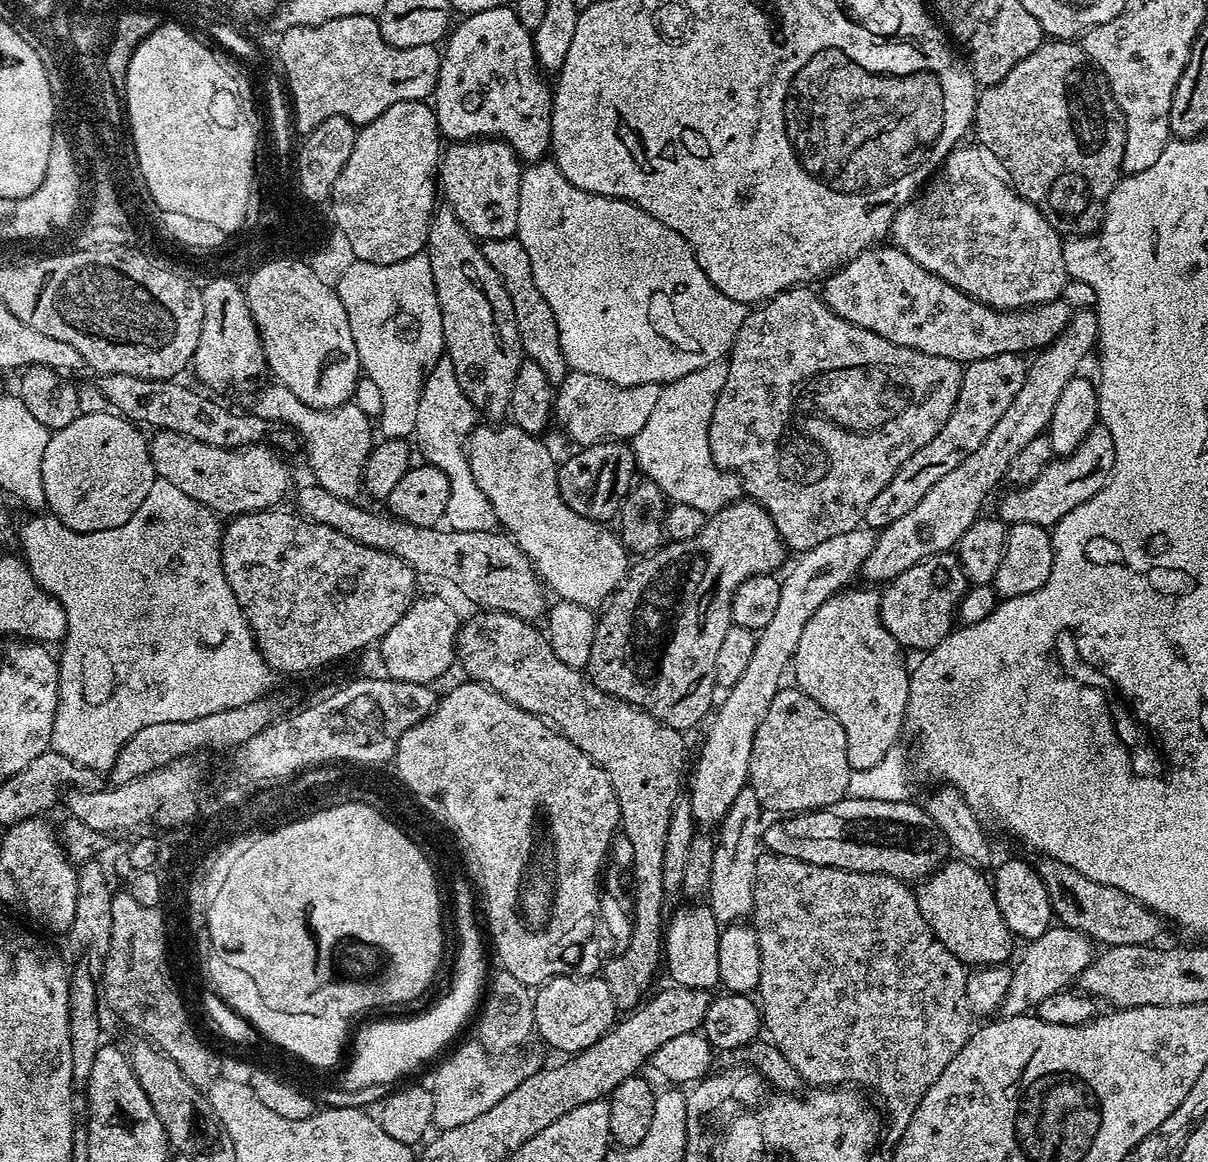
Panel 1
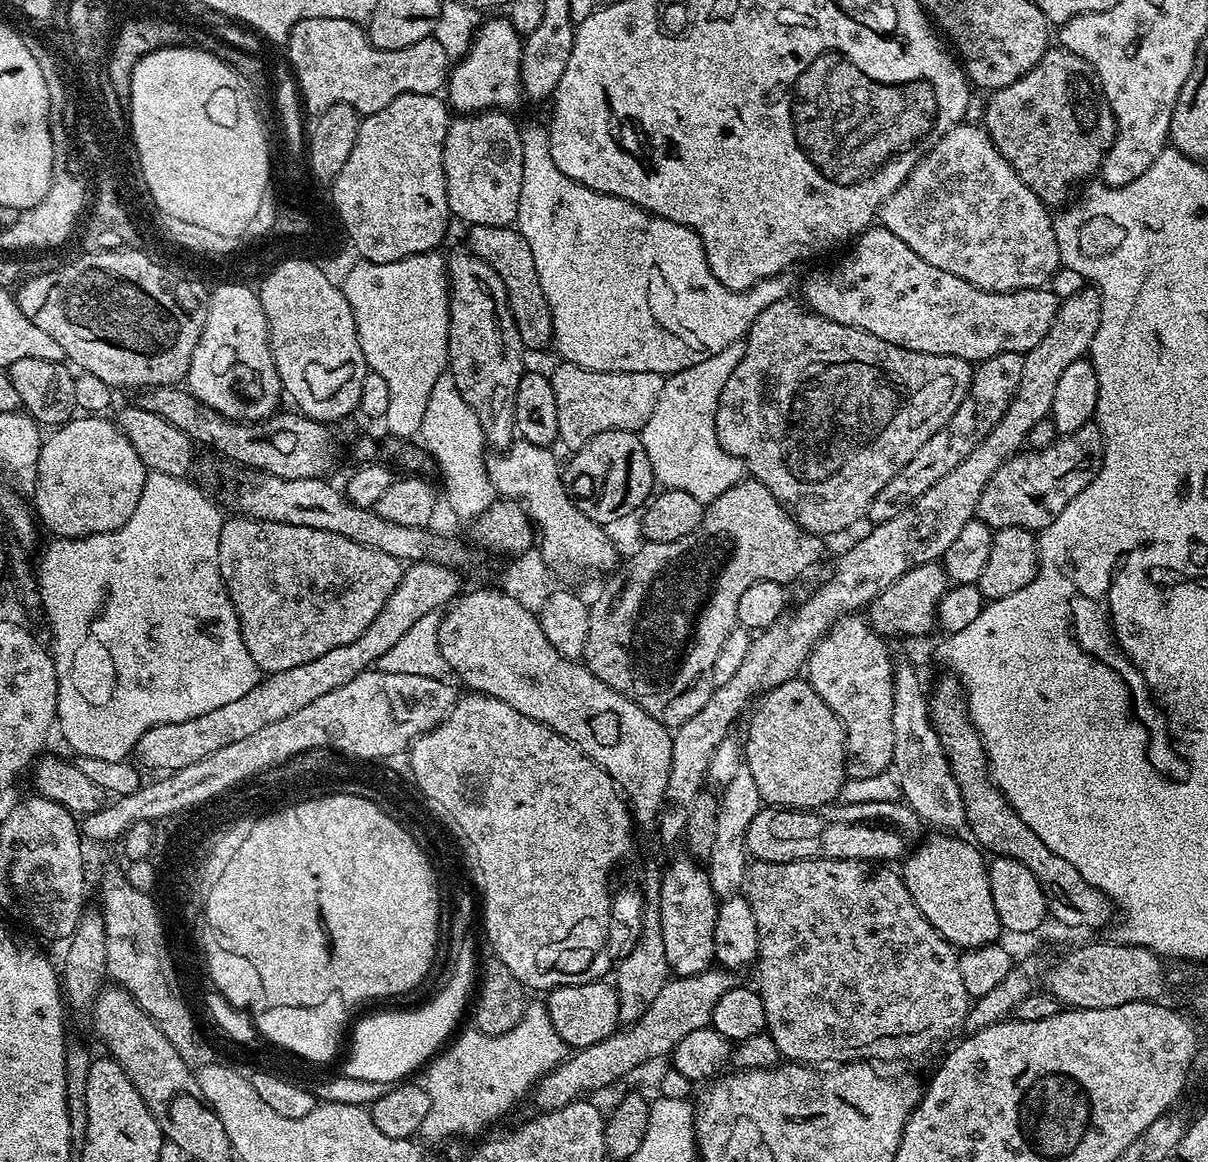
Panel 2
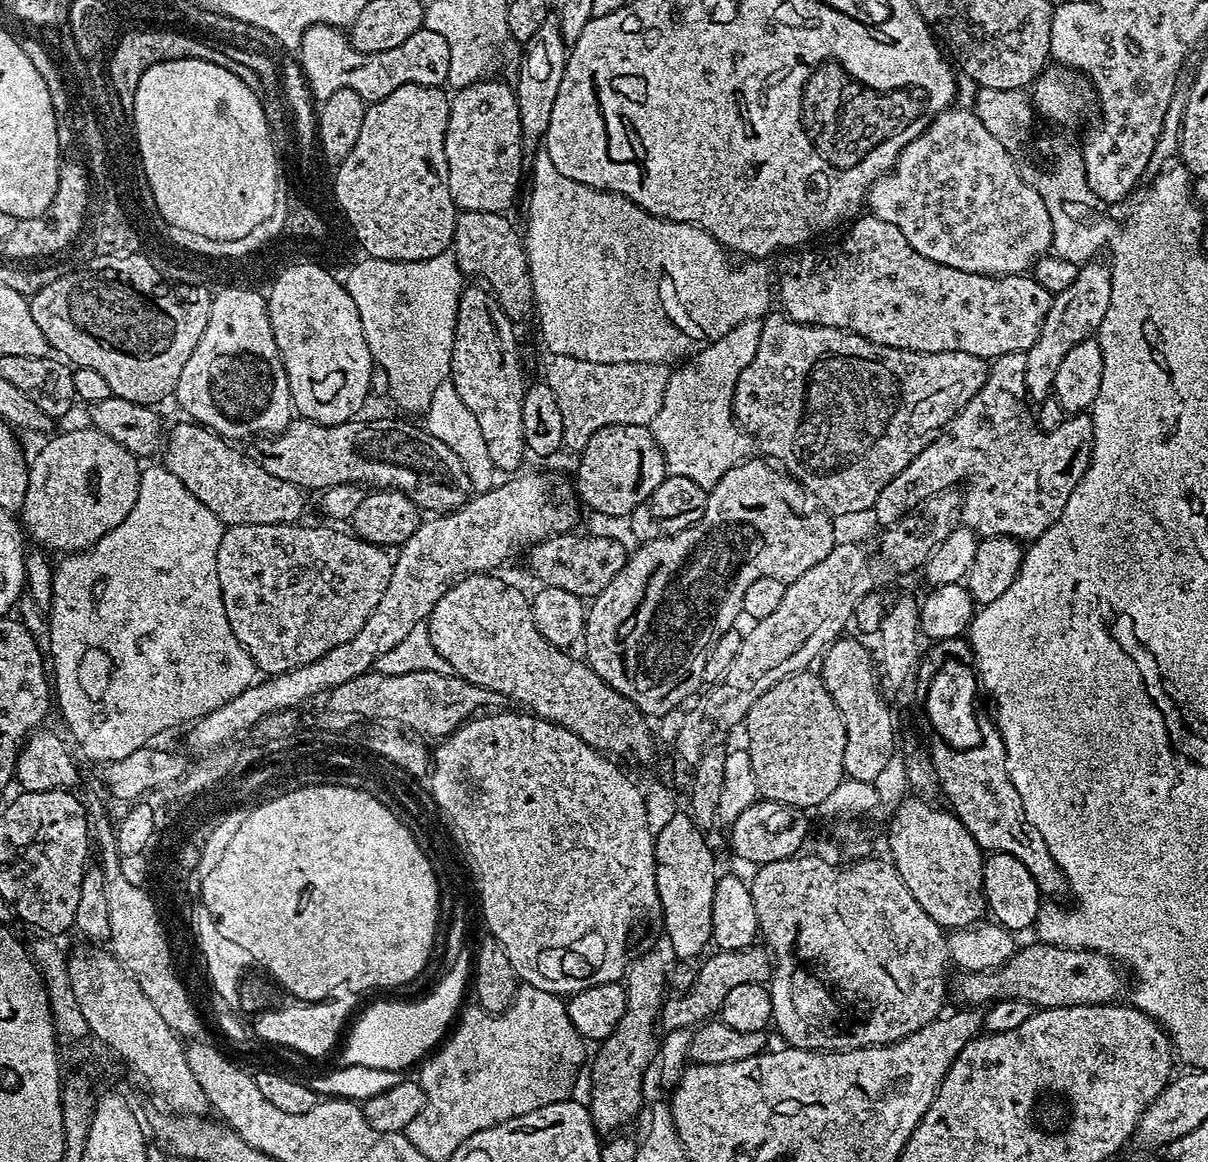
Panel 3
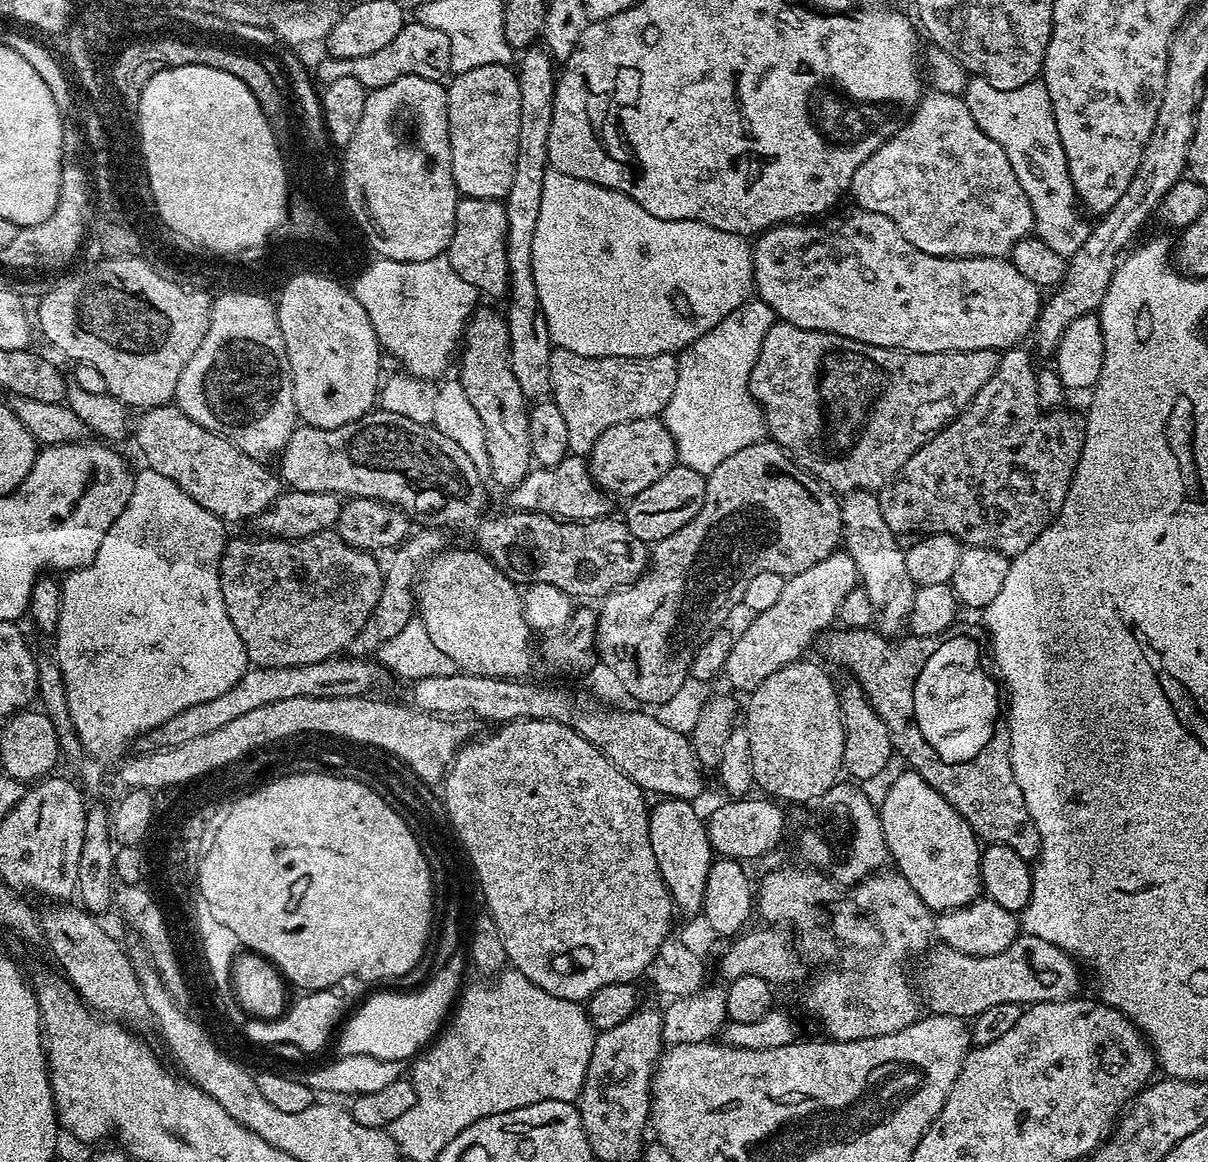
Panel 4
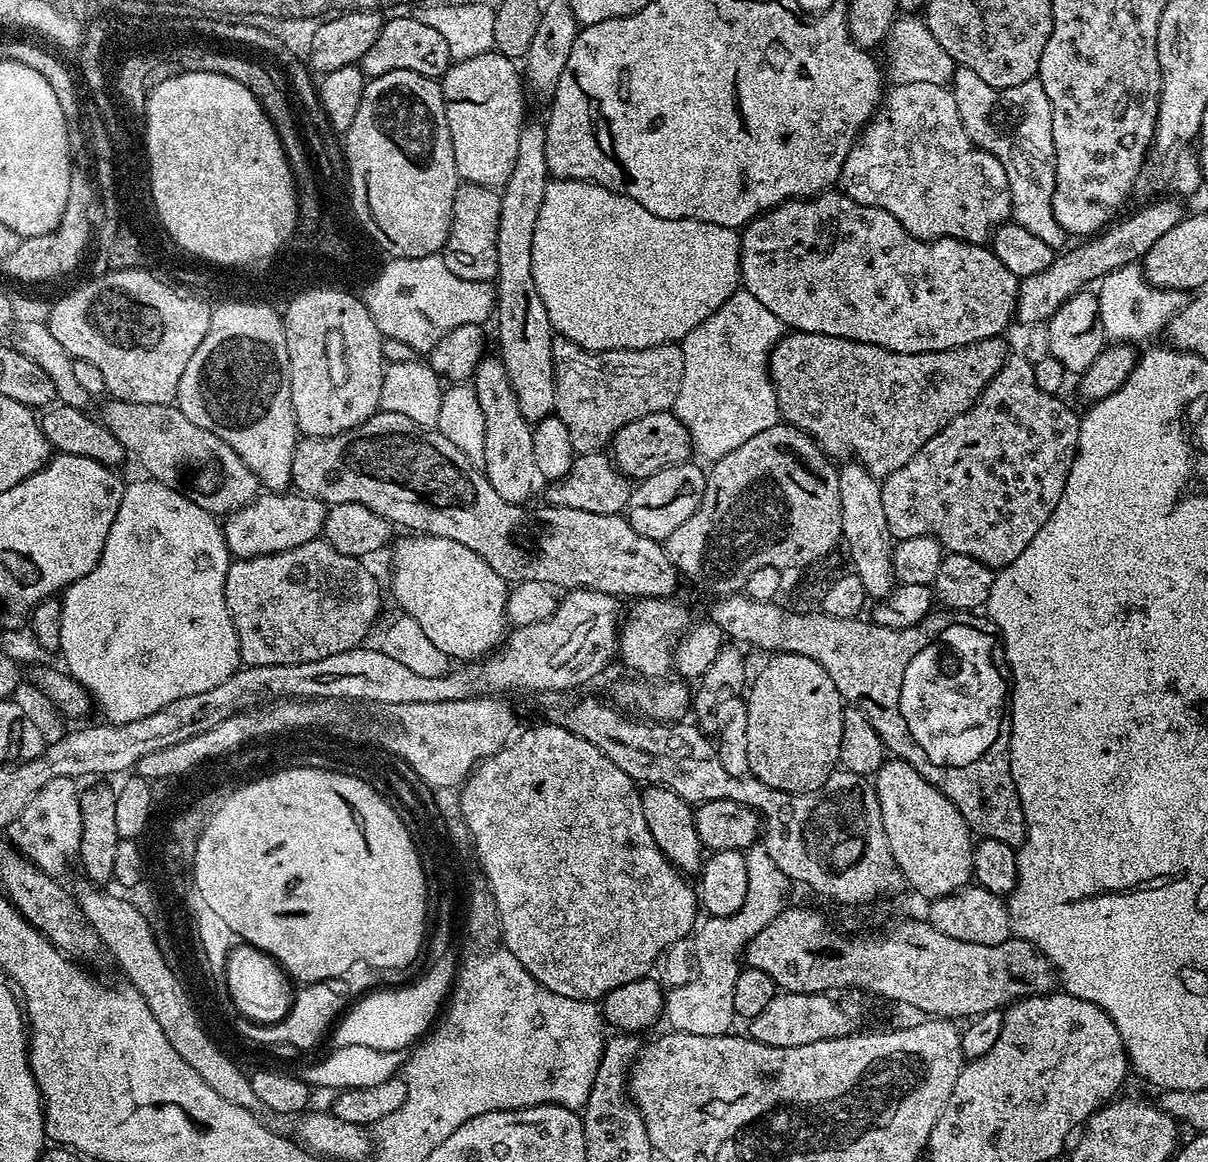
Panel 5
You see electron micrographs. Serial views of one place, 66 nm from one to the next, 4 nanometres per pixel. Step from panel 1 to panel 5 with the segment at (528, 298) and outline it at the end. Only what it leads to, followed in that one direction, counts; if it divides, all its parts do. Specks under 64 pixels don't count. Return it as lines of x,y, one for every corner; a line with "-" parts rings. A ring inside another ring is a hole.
461,183
454,194
452,221
442,249
446,266
459,278
495,281
498,270
498,214
500,192
481,184

